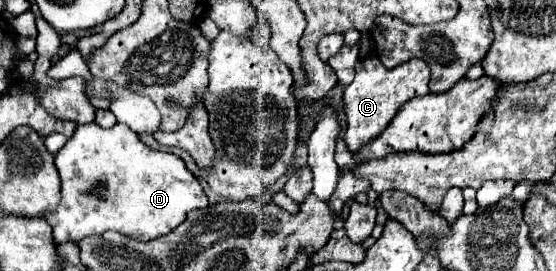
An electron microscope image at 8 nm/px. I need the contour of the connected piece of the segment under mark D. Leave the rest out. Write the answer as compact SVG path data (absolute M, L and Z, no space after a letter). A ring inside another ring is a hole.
M97 124L77 126L75 134L57 152L55 166L61 176L61 202L55 210L39 214L39 218L53 226L53 238L57 244L77 244L87 236L101 236L107 230L115 230L139 242L149 242L175 230L189 212L207 206L207 196L199 180L185 168L185 162L171 152L151 150L125 124L115 124L109 130Z

